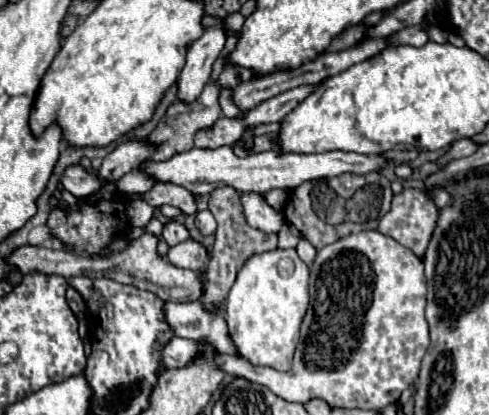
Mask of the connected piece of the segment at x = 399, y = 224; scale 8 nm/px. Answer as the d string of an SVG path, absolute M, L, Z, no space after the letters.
M405 188L399 196L393 198L391 210L379 220L379 232L385 236L391 236L393 240L397 240L405 248L409 248L413 254L423 258L425 250L429 246L429 238L433 236L433 230L437 226L437 218L439 218L439 212L437 212L433 200L423 190Z

